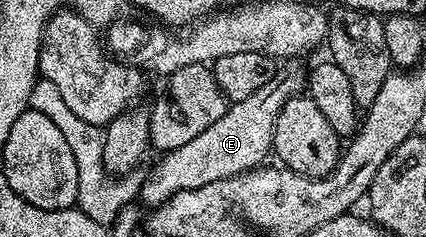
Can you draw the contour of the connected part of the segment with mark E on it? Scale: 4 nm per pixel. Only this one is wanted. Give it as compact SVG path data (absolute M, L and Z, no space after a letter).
M278 73L272 81L268 81L268 85L264 85L264 89L256 89L252 97L244 97L244 101L239 103L230 103L220 121L208 125L204 133L192 137L192 141L180 145L180 149L167 151L159 158L162 160L154 176L141 184L141 202L156 208L181 191L200 189L204 185L212 185L212 181L224 181L233 175L243 175L246 171L263 166L269 160L266 158L272 155L276 117L282 106L299 91L300 87L292 76Z

